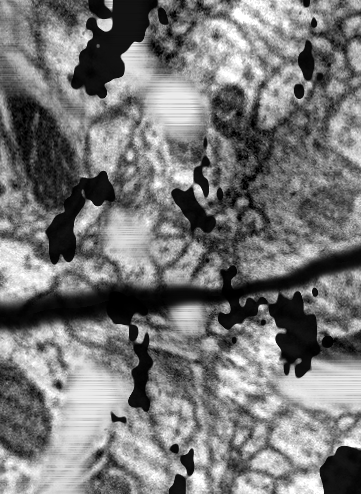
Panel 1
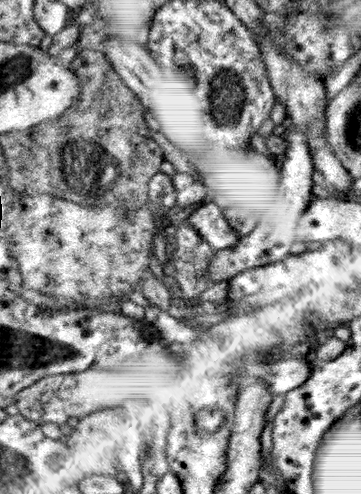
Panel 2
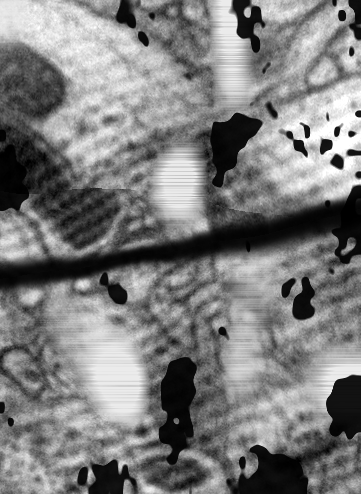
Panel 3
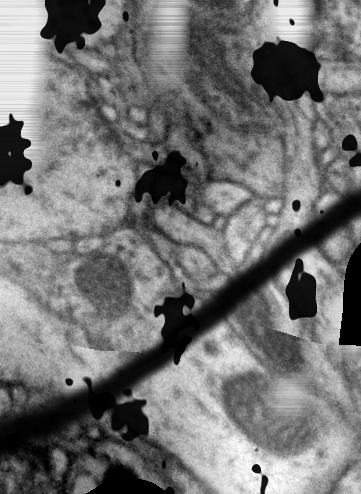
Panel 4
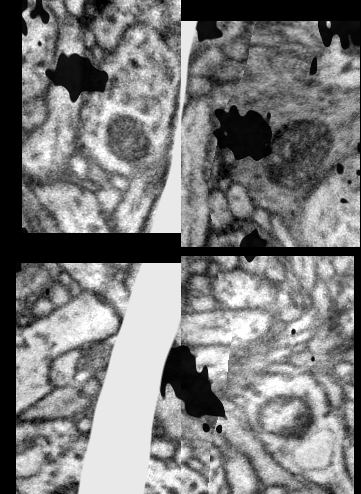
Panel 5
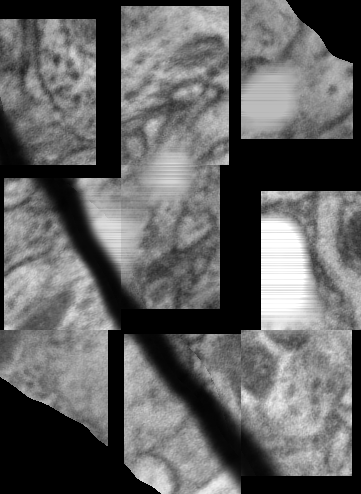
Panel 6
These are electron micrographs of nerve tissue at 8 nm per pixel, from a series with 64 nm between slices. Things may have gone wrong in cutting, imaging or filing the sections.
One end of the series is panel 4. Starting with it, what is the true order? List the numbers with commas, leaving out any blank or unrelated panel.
4, 3, 6, 1, 2, 5

